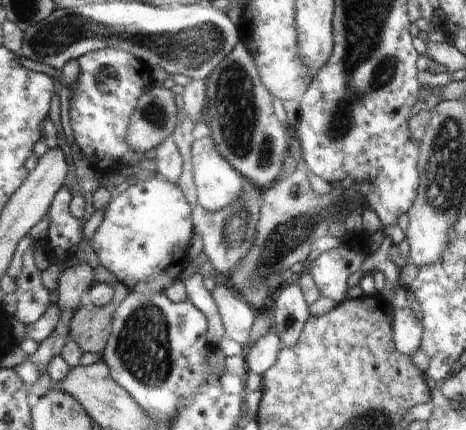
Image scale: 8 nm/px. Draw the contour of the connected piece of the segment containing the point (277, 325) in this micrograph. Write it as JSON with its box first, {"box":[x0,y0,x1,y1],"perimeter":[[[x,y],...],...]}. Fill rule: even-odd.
{"box":[270,280,310,347],"perimeter":[[[293,280],[274,295],[270,313],[274,316],[270,332],[278,334],[282,347],[293,347],[310,316],[302,290]]]}

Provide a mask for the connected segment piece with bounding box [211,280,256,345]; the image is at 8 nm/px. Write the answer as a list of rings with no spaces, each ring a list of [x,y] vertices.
[[[221,280],[211,291],[211,295],[218,307],[225,328],[225,336],[238,344],[246,344],[256,318],[254,310]]]

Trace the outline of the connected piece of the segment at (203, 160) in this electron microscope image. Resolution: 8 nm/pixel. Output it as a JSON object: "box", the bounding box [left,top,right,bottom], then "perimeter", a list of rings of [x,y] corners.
{"box":[191,137,243,212],"perimeter":[[[212,137],[194,139],[191,155],[198,204],[208,212],[230,206],[242,192],[243,176],[220,156]]]}

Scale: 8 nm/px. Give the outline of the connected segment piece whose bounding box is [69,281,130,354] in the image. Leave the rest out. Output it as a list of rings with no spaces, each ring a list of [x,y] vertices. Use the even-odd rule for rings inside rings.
[[[117,281],[112,300],[104,306],[88,304],[79,308],[70,322],[70,338],[82,352],[101,354],[112,336],[113,316],[116,306],[128,296],[130,290]]]

